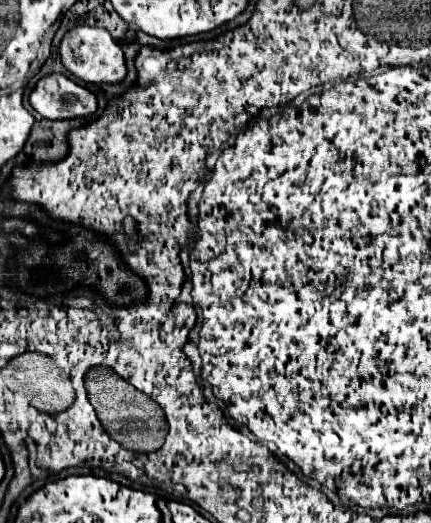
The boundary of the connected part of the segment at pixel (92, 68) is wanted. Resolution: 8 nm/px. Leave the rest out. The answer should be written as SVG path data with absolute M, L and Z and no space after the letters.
M75 26L71 28L59 46L59 54L61 54L61 62L63 66L75 76L81 78L85 82L121 82L127 68L125 68L125 58L123 58L123 50L121 46L111 38L111 34L107 34L101 27L91 26Z

